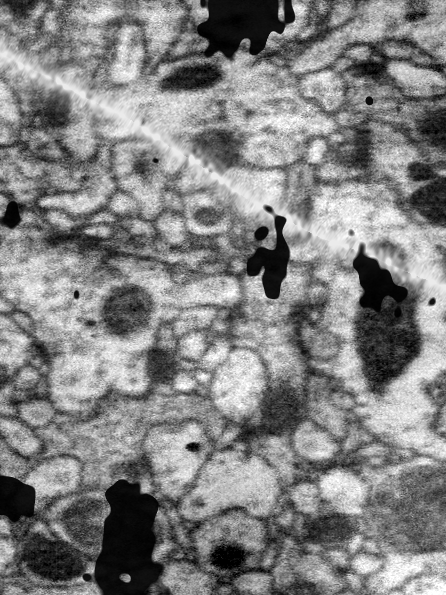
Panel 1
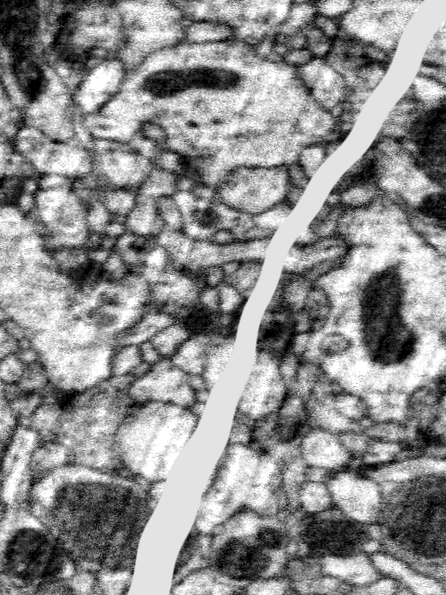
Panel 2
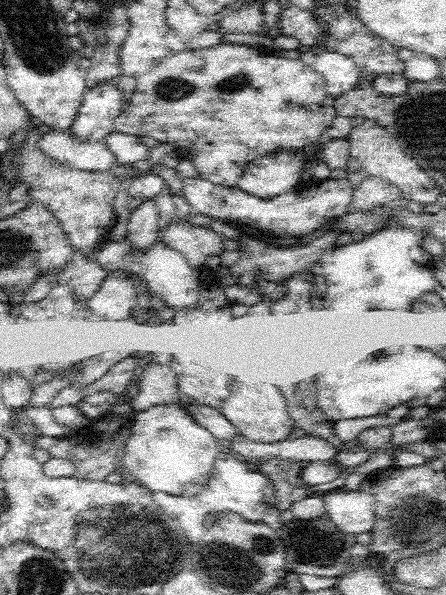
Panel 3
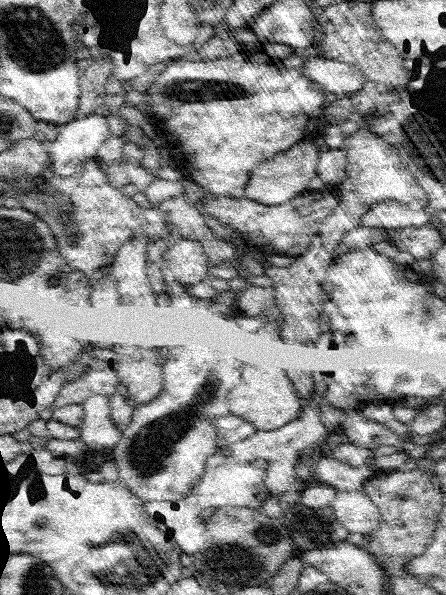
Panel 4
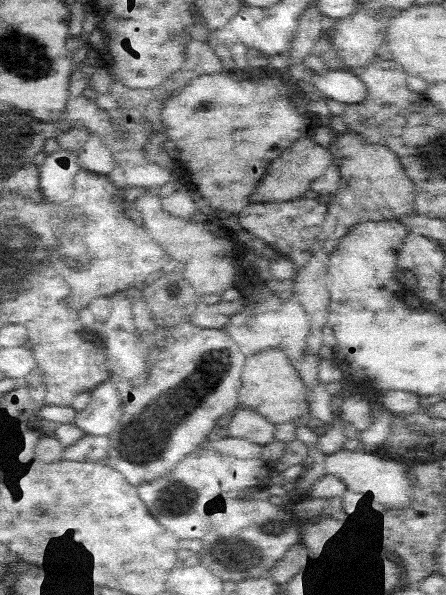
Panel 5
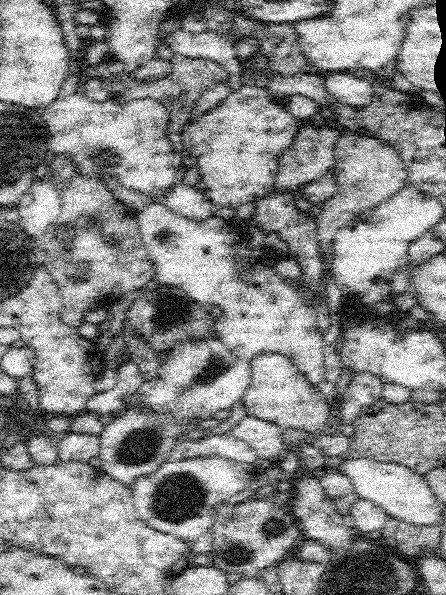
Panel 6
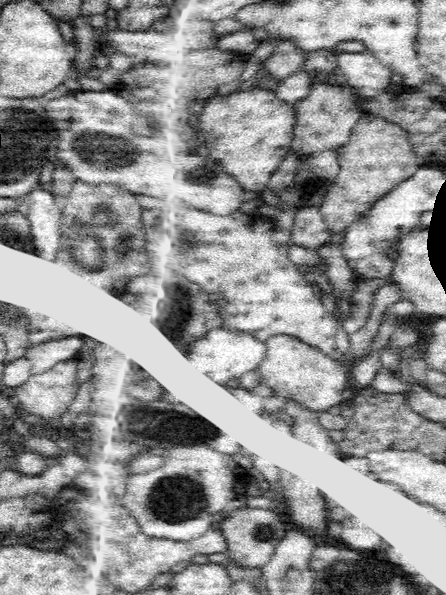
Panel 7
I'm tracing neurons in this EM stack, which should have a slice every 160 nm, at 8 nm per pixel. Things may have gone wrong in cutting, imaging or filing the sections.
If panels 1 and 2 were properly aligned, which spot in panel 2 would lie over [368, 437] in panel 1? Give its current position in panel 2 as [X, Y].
[371, 438]

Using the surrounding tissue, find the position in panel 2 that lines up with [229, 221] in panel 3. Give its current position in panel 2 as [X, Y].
[223, 239]

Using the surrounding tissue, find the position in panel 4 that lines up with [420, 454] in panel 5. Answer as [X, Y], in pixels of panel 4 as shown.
[419, 465]

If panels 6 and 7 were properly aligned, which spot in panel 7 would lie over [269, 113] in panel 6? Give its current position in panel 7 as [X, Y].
[279, 93]

